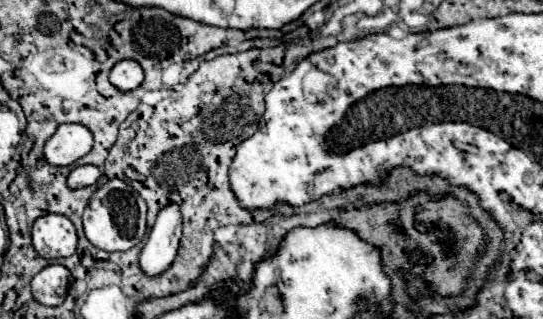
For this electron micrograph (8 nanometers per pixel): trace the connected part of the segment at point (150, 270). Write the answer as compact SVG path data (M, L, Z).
M167 205L159 211L157 221L149 233L149 239L139 255L139 267L147 277L159 277L165 273L179 247L181 239L181 211L177 205Z

